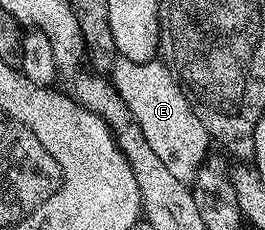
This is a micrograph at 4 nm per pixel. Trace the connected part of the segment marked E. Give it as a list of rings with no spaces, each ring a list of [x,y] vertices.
[[[120,56],[113,60],[112,84],[133,113],[137,127],[143,132],[159,160],[163,160],[171,173],[183,180],[183,184],[192,187],[206,161],[205,152],[209,148],[209,142],[211,143],[211,136],[199,120],[189,95],[164,61],[136,62]]]

